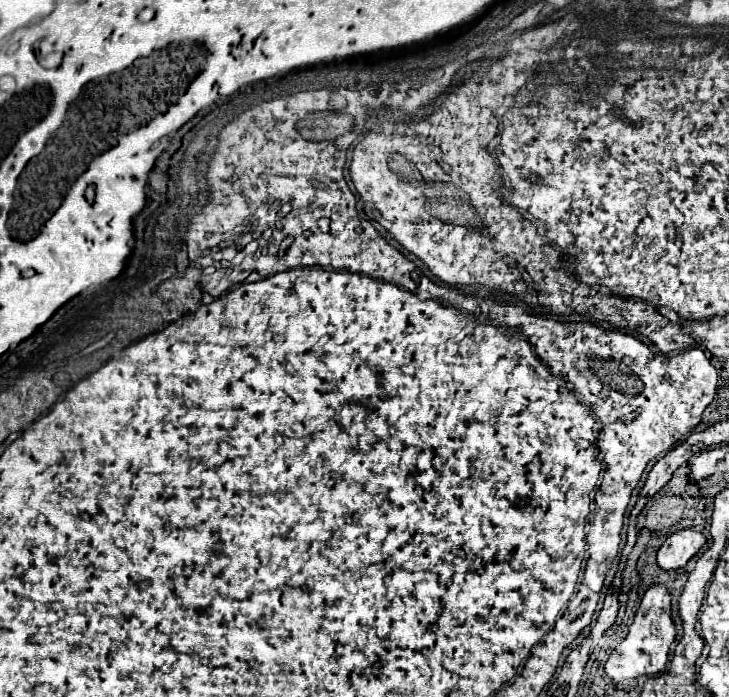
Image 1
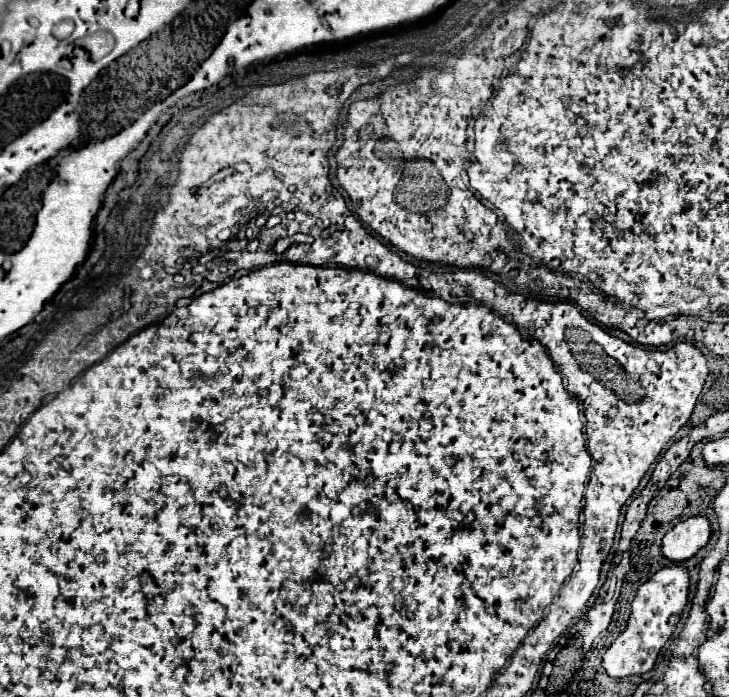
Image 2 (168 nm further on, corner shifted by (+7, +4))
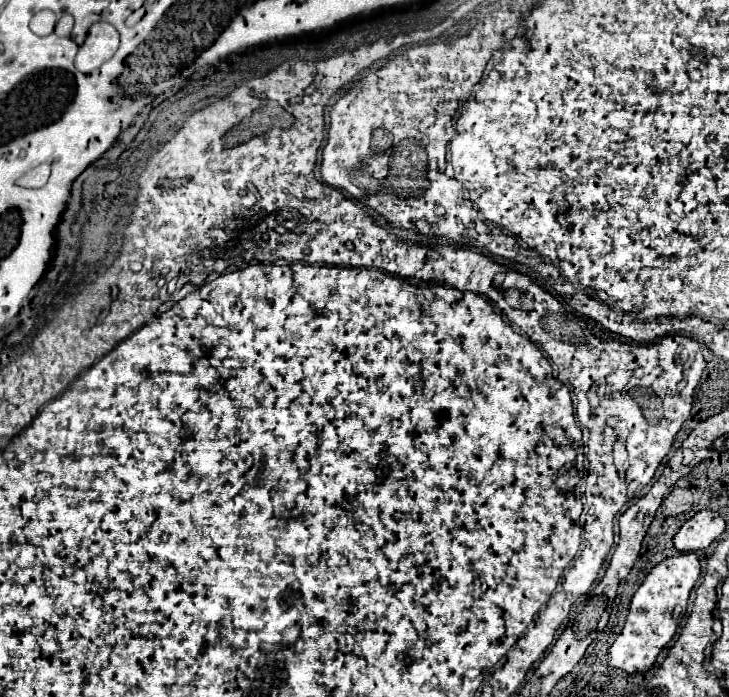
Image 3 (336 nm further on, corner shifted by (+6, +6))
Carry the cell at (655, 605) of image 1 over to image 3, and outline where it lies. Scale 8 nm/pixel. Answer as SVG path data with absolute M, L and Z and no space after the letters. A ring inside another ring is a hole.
M683 552L677 556L665 558L645 576L643 584L631 598L625 626L609 650L611 668L631 674L631 672L647 672L655 664L661 648L677 632L677 624L687 610L689 594L693 586L697 584L699 574L701 574L701 564L697 554Z

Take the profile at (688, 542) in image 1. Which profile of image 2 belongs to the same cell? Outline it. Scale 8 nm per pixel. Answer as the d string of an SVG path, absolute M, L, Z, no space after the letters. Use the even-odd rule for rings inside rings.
M702 516L688 518L686 522L676 524L662 538L662 554L670 562L686 562L700 548L706 546L710 538L710 524Z

